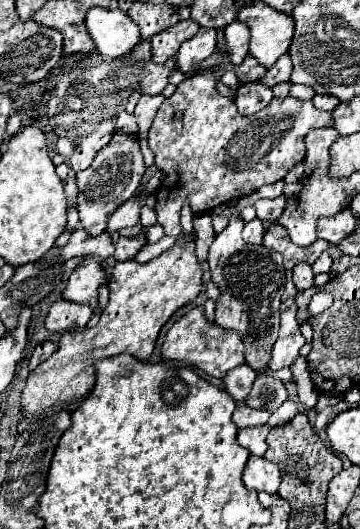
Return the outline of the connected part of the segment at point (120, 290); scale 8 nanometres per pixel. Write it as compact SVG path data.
M195 235L177 243L159 257L137 263L123 261L113 267L109 279L109 303L101 319L91 329L67 331L59 339L59 349L29 373L21 393L21 413L35 415L47 407L71 405L85 397L95 385L93 363L119 353L129 353L141 361L149 359L155 349L157 335L167 319L185 303L193 301L201 291L201 267L195 257Z

